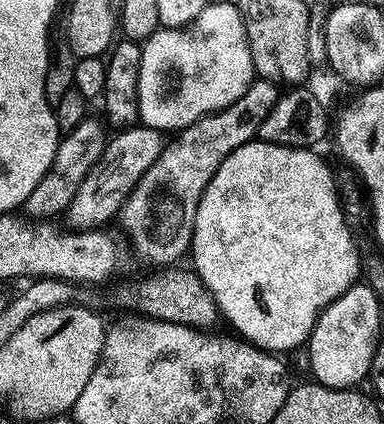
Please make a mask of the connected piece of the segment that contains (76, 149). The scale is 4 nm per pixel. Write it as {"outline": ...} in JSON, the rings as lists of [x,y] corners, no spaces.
{"outline":[[[84,119],[60,140],[57,155],[53,155],[50,171],[43,176],[41,183],[37,183],[37,187],[33,187],[33,195],[29,195],[29,199],[25,199],[21,207],[22,212],[30,220],[47,223],[55,219],[51,217],[62,218],[69,203],[73,203],[73,195],[77,195],[77,187],[81,187],[85,175],[89,175],[91,168],[101,159],[109,140],[109,133],[102,120],[99,120],[100,122],[91,120]]]}

